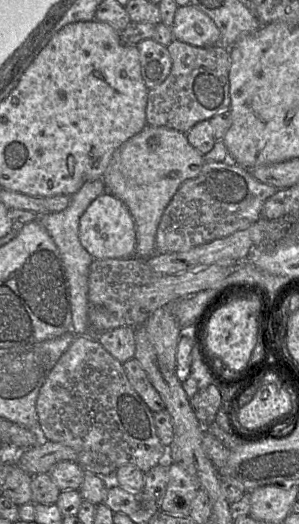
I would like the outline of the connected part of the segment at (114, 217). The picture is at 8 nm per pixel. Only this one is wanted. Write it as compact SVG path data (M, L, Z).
M107 191L98 196L81 216L79 238L94 259L126 259L136 255L136 228L131 212L123 201Z

